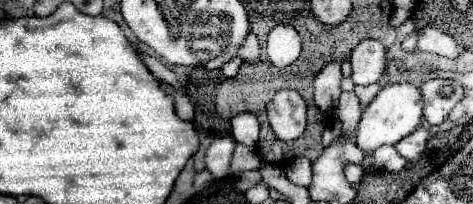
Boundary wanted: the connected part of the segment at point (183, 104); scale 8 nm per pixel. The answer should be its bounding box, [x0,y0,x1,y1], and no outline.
[160,81,194,122]

